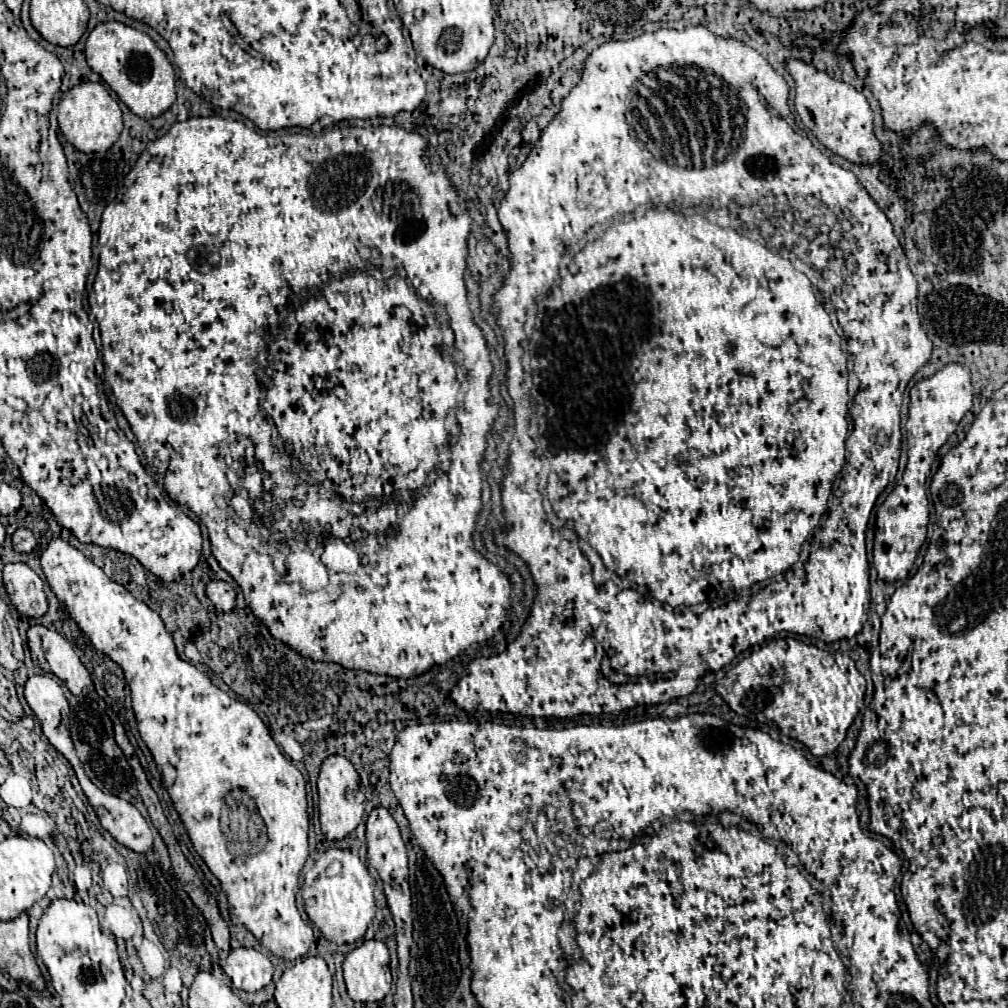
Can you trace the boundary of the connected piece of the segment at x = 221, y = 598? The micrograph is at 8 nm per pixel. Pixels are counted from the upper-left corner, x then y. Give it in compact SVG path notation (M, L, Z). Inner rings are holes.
M214 580L206 586L206 596L210 598L212 606L216 610L222 610L222 612L230 612L234 606L236 606L236 592L230 584L222 582L222 580Z

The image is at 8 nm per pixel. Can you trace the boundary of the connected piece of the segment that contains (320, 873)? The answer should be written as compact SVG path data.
M330 848L314 862L304 876L302 902L308 918L318 926L322 936L334 944L352 944L364 938L374 914L374 878L368 874L364 862L350 850Z

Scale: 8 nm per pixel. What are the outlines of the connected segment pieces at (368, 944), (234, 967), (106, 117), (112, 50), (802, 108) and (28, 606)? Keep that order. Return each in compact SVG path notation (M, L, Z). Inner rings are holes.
M366 940L346 954L342 964L348 996L354 1002L378 1002L392 988L388 948L380 940Z
M254 948L232 950L226 964L226 976L232 980L232 986L244 992L258 992L272 982L274 966L266 954Z
M82 82L68 90L58 104L58 124L64 138L80 152L106 152L122 132L122 110L100 82Z
M122 22L98 24L86 40L86 62L140 118L156 118L176 102L176 72L154 40Z
M786 60L786 70L796 82L796 112L804 126L836 156L842 156L854 164L880 162L882 144L874 136L874 114L868 100L850 84L816 70L802 60Z
M24 562L6 564L4 570L4 588L10 596L14 608L30 618L38 618L46 614L48 602L44 594L44 582L40 576Z

